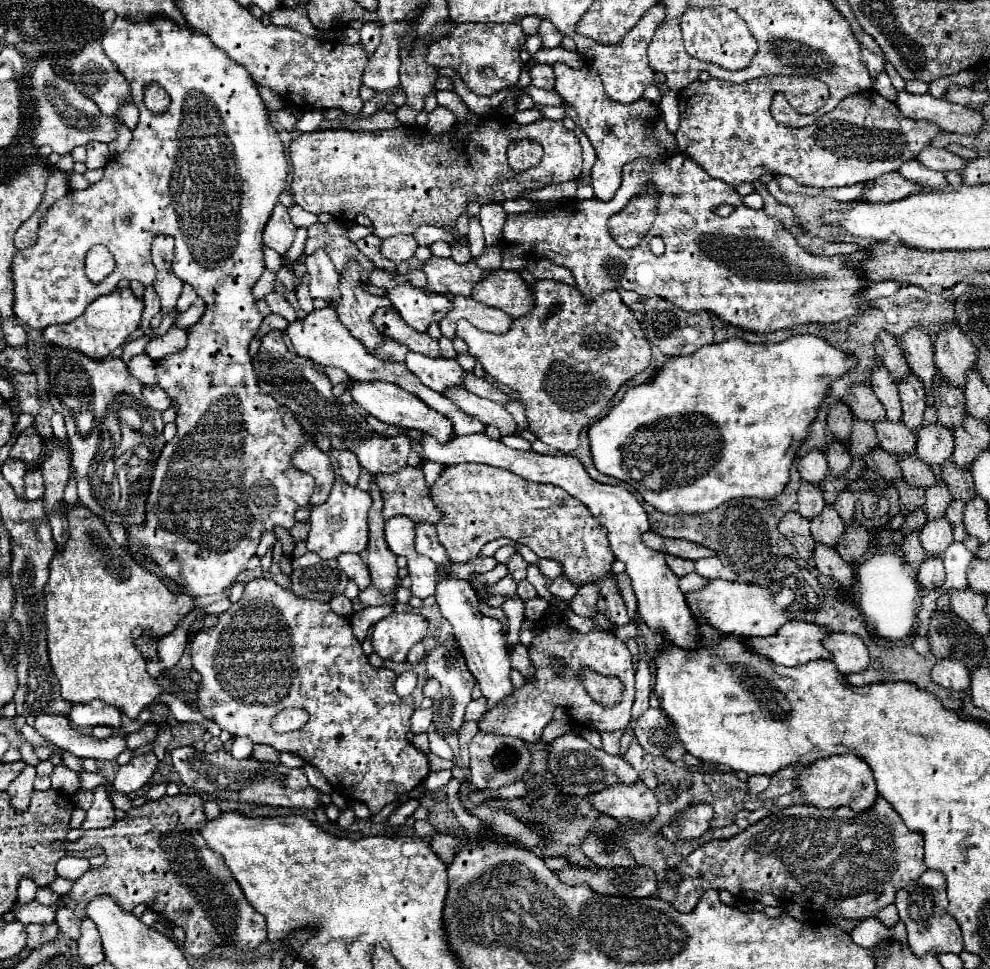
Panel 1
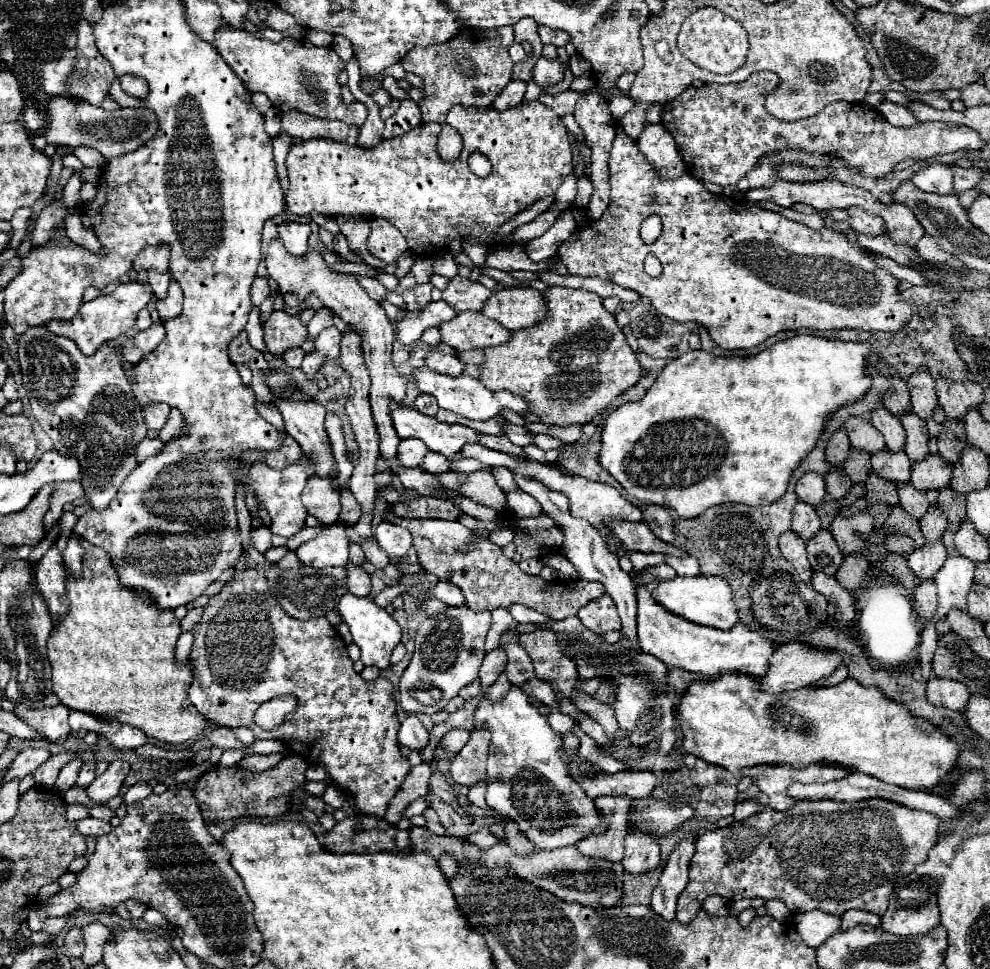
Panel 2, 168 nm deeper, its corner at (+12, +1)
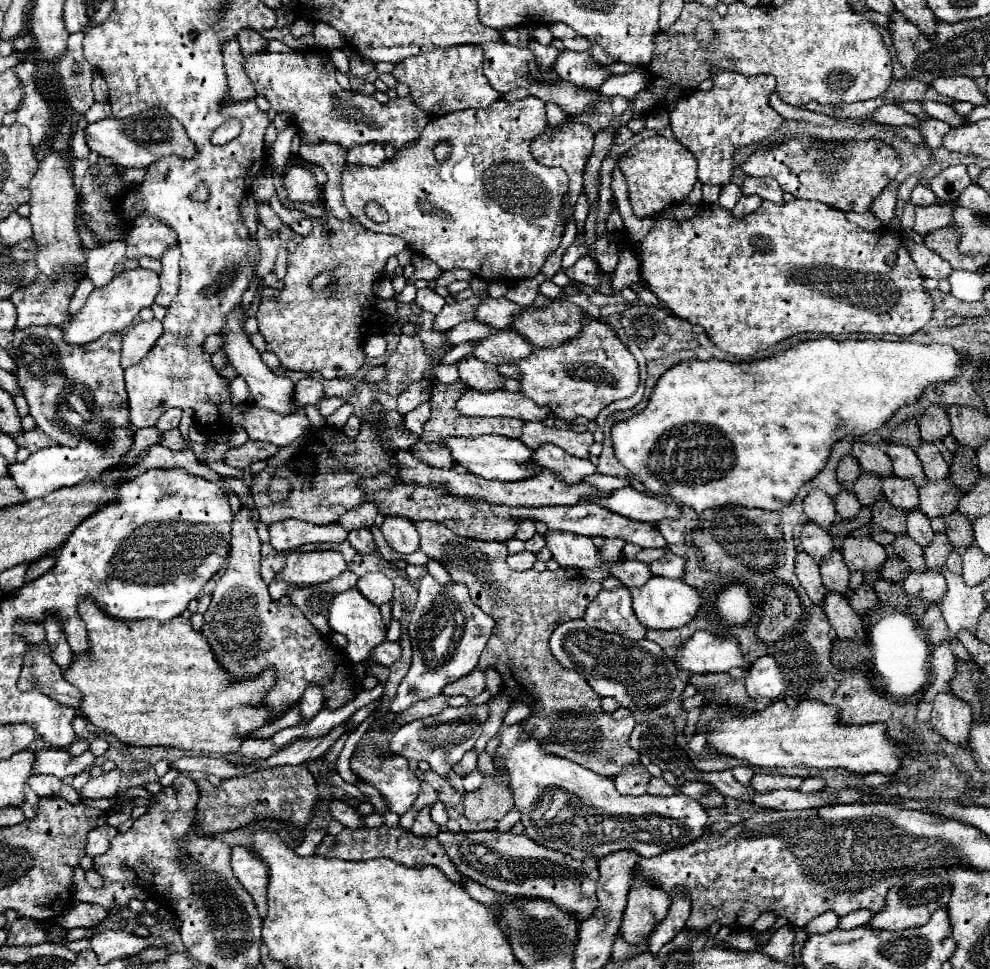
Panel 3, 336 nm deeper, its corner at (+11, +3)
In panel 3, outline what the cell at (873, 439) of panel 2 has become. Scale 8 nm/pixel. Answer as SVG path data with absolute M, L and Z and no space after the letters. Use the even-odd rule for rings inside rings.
M853 442L853 456L859 460L859 464L865 472L873 472L873 474L879 474L879 476L893 474L889 456L877 444Z

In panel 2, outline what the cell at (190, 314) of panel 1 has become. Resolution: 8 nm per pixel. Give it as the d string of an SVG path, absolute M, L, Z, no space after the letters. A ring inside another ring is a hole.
M170 280L166 298L158 300L156 308L158 308L158 314L160 314L162 322L168 322L168 320L172 320L180 314L180 310L182 310L182 290L176 284L176 280Z

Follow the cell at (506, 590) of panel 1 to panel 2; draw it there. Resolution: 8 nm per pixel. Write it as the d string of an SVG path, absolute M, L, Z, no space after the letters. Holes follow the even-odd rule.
M512 606L510 614L520 622L532 622L538 628L550 630L556 634L560 650L564 656L572 658L578 666L578 680L586 682L592 678L608 680L616 686L616 720L622 730L628 732L628 738L634 746L648 744L664 734L664 730L674 728L674 698L668 694L668 666L662 664L656 656L638 650L632 650L626 640L616 644L604 642L602 634L586 630L578 616L568 616L564 620L550 620L548 616L534 612L526 606Z

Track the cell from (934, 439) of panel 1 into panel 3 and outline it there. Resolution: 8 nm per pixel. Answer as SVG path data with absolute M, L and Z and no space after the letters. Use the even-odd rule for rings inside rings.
M951 478L927 480L919 488L919 508L929 516L943 516L945 512L953 512L957 508L957 500L961 490L951 482Z

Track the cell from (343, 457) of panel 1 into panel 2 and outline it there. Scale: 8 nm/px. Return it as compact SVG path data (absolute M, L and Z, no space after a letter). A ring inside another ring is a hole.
M342 490L340 492L340 500L342 500L342 514L340 514L340 522L344 524L352 524L356 522L356 518L360 518L360 504L356 502L356 498L352 496L350 490Z

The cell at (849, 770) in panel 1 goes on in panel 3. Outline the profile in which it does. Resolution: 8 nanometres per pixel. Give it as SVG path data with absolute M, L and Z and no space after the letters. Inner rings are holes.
M755 774L751 780L751 786L759 794L767 794L781 788L799 788L803 782L801 776L777 776L777 774Z

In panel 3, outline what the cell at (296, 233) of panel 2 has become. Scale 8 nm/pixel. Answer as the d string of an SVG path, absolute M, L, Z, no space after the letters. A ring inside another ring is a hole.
M259 204L259 222L275 232L281 232L281 228L283 228L281 218L269 208L269 204Z

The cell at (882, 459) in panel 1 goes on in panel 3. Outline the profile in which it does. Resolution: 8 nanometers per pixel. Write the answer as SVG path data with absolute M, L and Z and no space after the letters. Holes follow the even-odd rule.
M881 496L871 506L871 512L873 512L873 522L885 532L891 532L891 534L905 532L905 512L899 508L893 508L893 504L885 500L885 496Z

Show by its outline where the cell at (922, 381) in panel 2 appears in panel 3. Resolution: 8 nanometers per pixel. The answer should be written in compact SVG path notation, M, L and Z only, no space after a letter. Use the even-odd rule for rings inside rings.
M933 404L919 418L919 428L921 428L921 438L923 440L929 440L929 442L935 442L937 438L947 436L949 430L951 430L947 412L939 404Z

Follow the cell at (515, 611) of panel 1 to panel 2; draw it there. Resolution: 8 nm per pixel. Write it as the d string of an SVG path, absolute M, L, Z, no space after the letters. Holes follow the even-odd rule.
M500 674L500 678L486 690L486 698L488 698L490 702L500 702L500 700L508 694L510 688L512 688L512 684L508 682L506 674Z

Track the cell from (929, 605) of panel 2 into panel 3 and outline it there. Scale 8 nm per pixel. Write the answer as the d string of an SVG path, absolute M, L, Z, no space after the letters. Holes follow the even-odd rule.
M939 604L927 606L927 610L921 618L921 626L927 632L927 638L929 638L931 644L941 644L943 640L947 640L947 624L941 616L941 606Z

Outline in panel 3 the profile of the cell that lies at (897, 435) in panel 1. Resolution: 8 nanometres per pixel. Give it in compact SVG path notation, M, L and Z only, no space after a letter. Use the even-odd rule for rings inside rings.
M883 476L883 494L895 508L903 508L909 512L909 508L919 508L919 496L917 496L917 486L913 480L905 478L901 480L899 476Z

